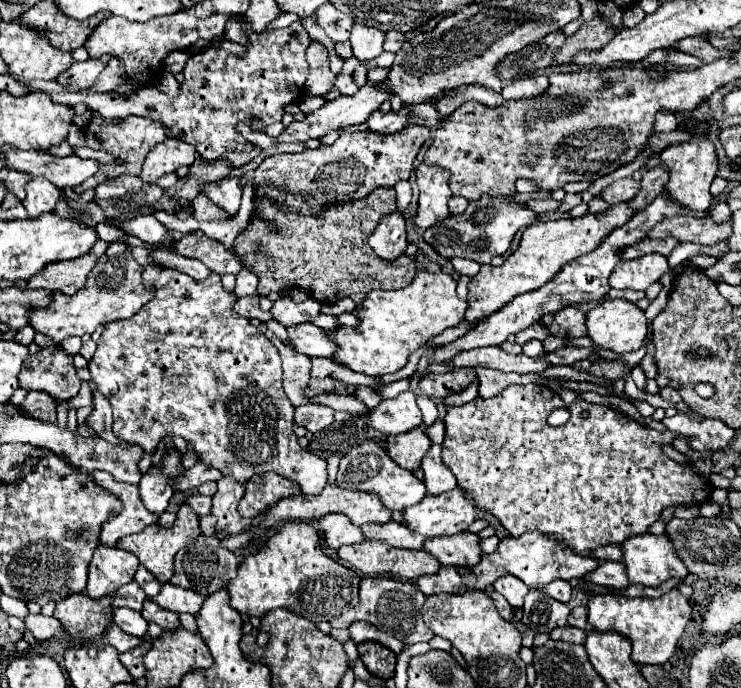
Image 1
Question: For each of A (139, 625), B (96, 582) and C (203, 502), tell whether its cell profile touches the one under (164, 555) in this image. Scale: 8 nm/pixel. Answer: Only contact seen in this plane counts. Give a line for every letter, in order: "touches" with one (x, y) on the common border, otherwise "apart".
A: apart
B: touches (131, 552)
C: touches (192, 508)

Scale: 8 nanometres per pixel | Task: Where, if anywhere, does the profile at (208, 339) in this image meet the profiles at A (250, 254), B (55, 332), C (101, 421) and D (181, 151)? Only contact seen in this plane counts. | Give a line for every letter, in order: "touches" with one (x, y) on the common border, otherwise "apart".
A: apart
B: touches (142, 304)
C: touches (111, 413)
D: apart

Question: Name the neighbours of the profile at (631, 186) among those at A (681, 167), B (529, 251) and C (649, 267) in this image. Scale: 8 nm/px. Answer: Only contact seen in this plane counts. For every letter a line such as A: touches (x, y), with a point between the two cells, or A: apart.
A: apart
B: touches (619, 202)
C: apart

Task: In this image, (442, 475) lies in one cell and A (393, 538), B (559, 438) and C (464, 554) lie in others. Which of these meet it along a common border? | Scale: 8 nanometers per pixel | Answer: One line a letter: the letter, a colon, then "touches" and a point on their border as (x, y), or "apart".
A: apart
B: touches (448, 466)
C: apart

